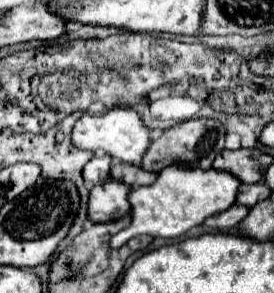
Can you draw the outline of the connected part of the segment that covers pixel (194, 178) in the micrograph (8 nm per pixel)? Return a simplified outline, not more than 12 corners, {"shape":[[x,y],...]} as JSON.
{"shape":[[165,167],[111,239],[177,239],[237,201],[227,171]]}

